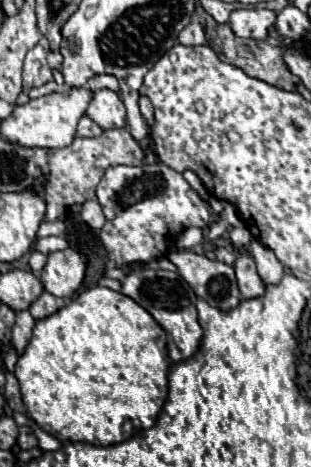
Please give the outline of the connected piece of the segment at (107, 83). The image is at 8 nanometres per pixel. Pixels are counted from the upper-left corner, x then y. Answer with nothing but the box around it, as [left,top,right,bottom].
[86,75,120,93]

